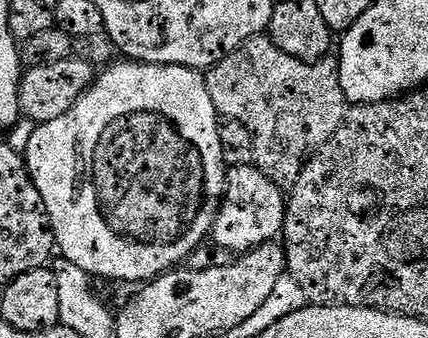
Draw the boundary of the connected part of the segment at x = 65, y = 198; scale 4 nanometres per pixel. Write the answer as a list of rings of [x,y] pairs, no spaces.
[[[120,62],[124,63],[99,72],[76,106],[62,117],[39,124],[22,158],[40,194],[59,254],[90,276],[143,285],[183,264],[180,262],[206,239],[209,224],[196,223],[204,187],[219,192],[226,183],[226,166],[220,144],[221,120],[199,70]]]

